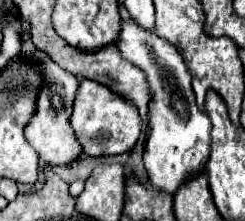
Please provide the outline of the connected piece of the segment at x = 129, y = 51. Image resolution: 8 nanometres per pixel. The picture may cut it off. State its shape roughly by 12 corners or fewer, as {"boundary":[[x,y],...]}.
{"boundary":[[133,20],[117,48],[151,86],[145,168],[167,194],[201,174],[211,120],[181,54]]}

